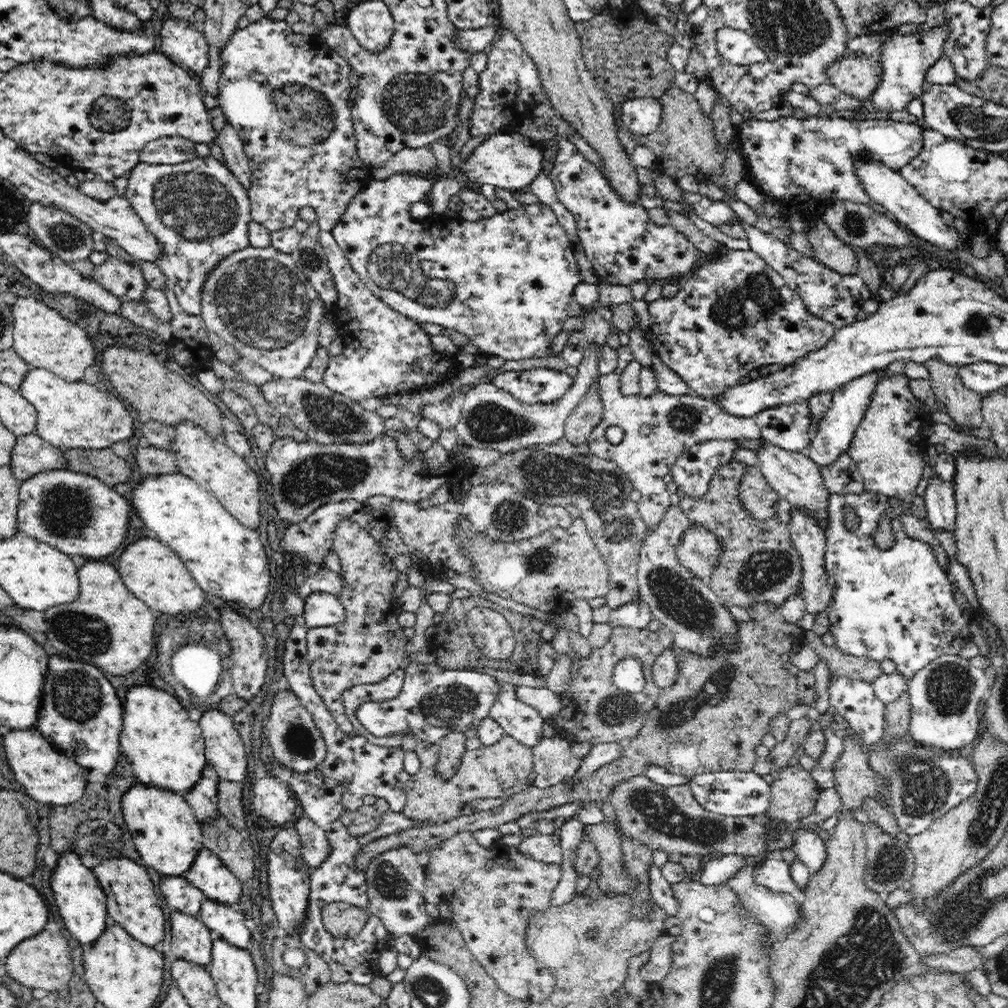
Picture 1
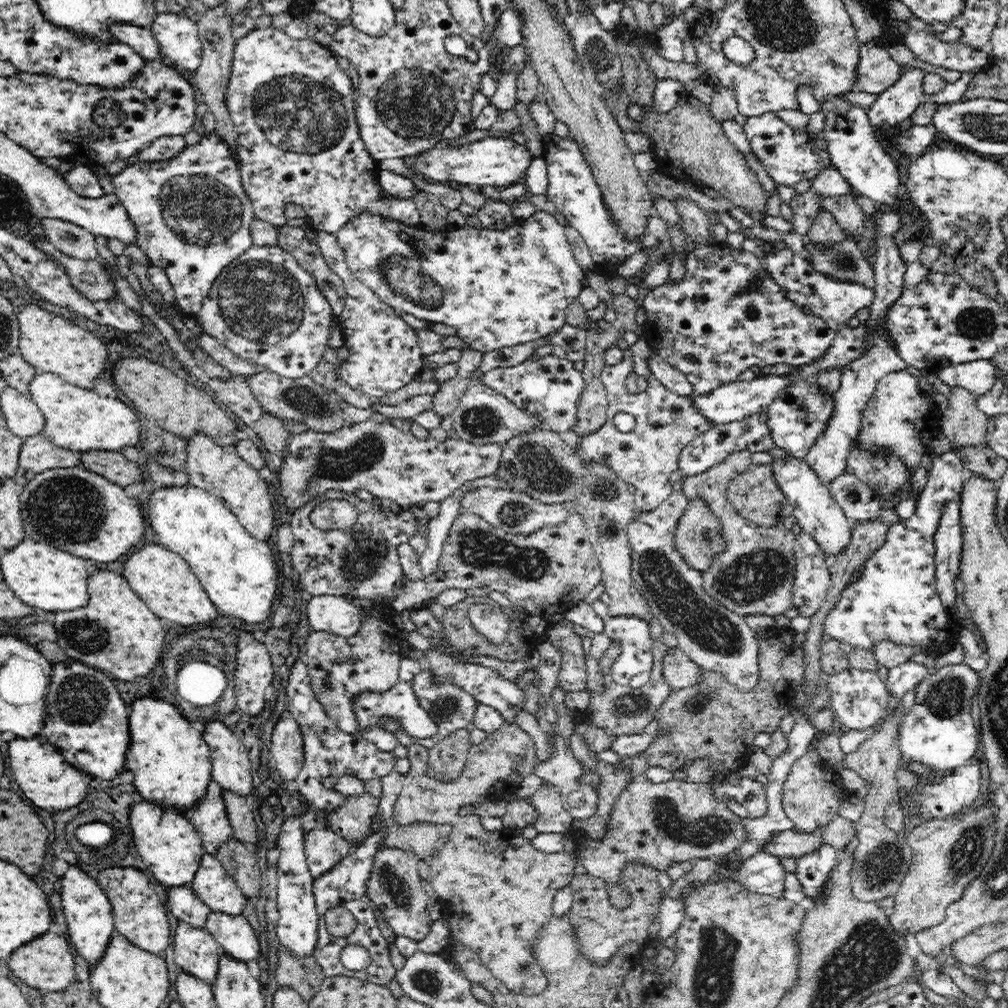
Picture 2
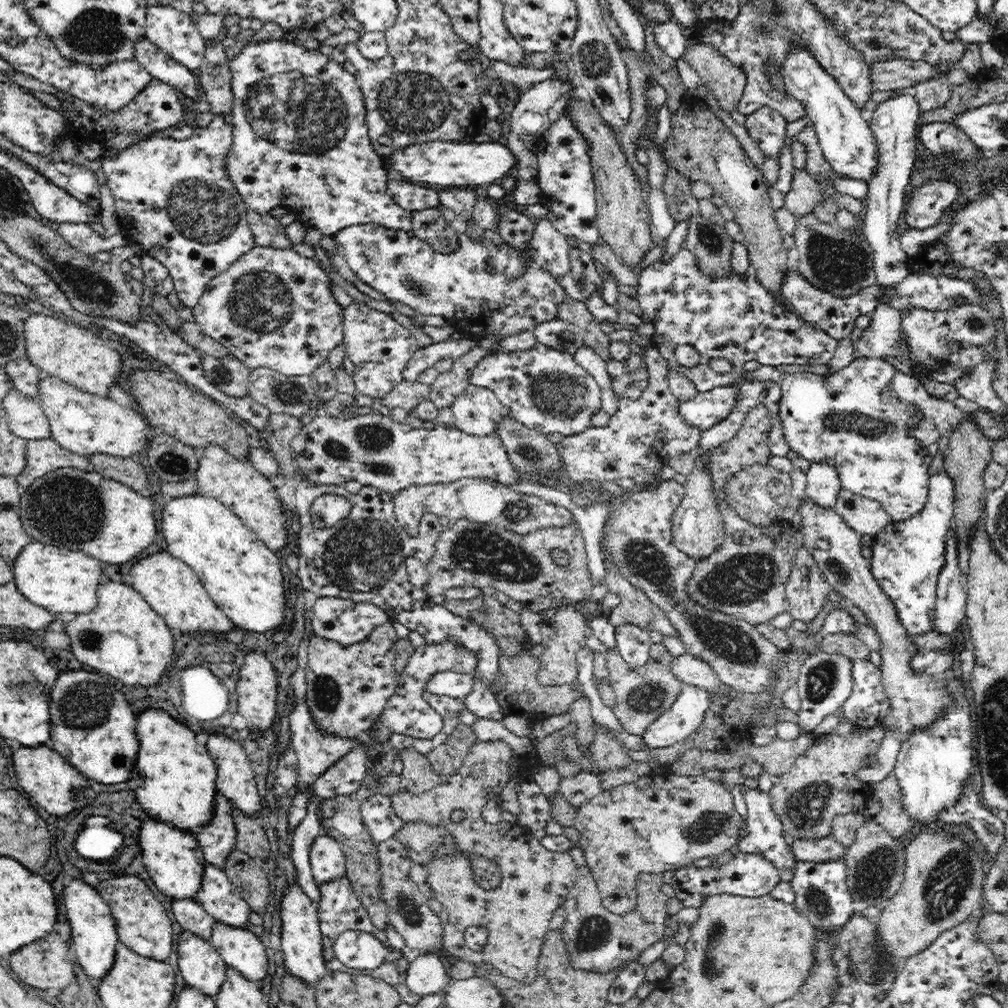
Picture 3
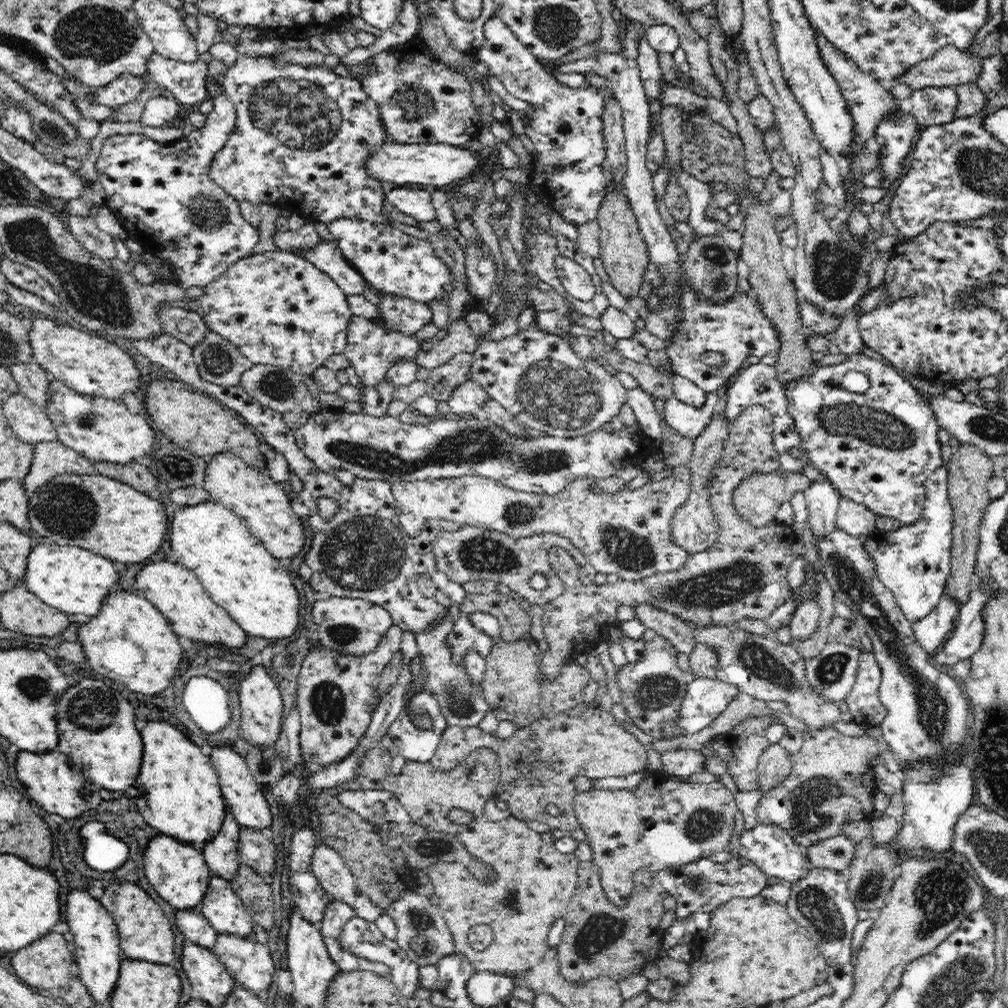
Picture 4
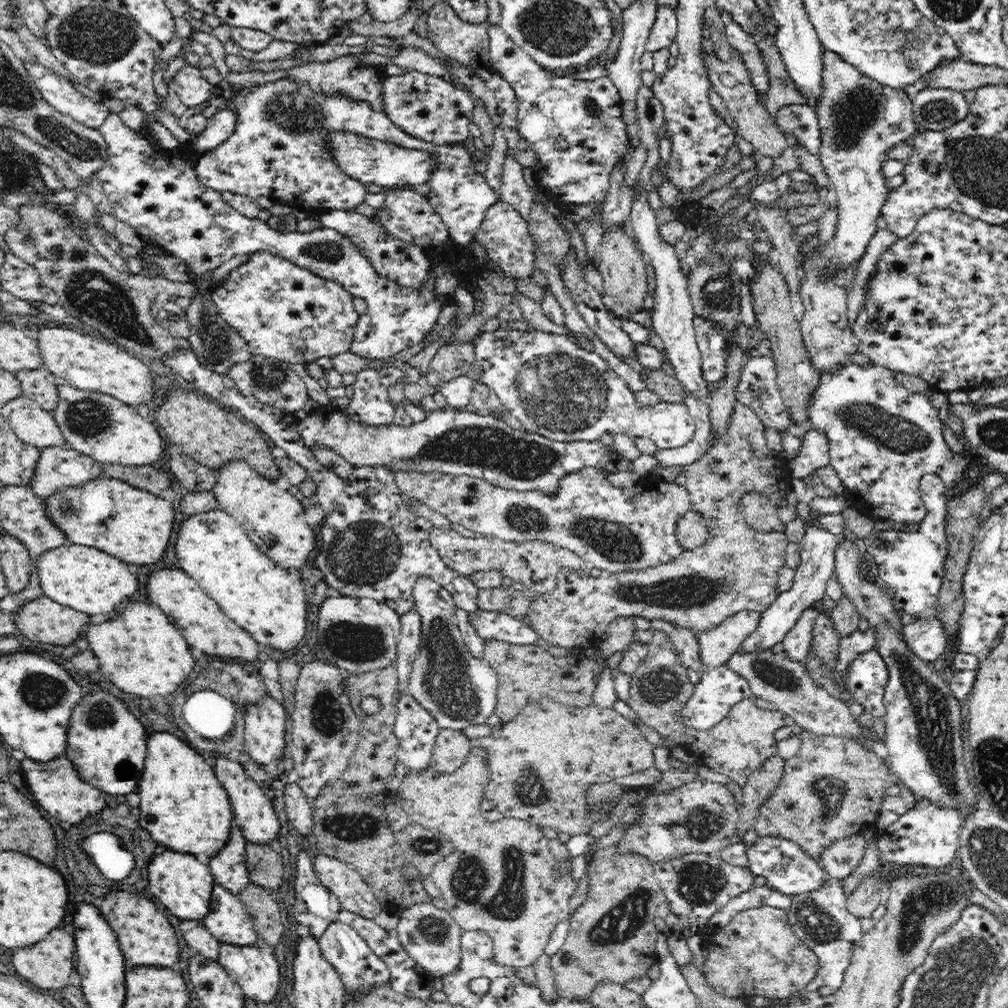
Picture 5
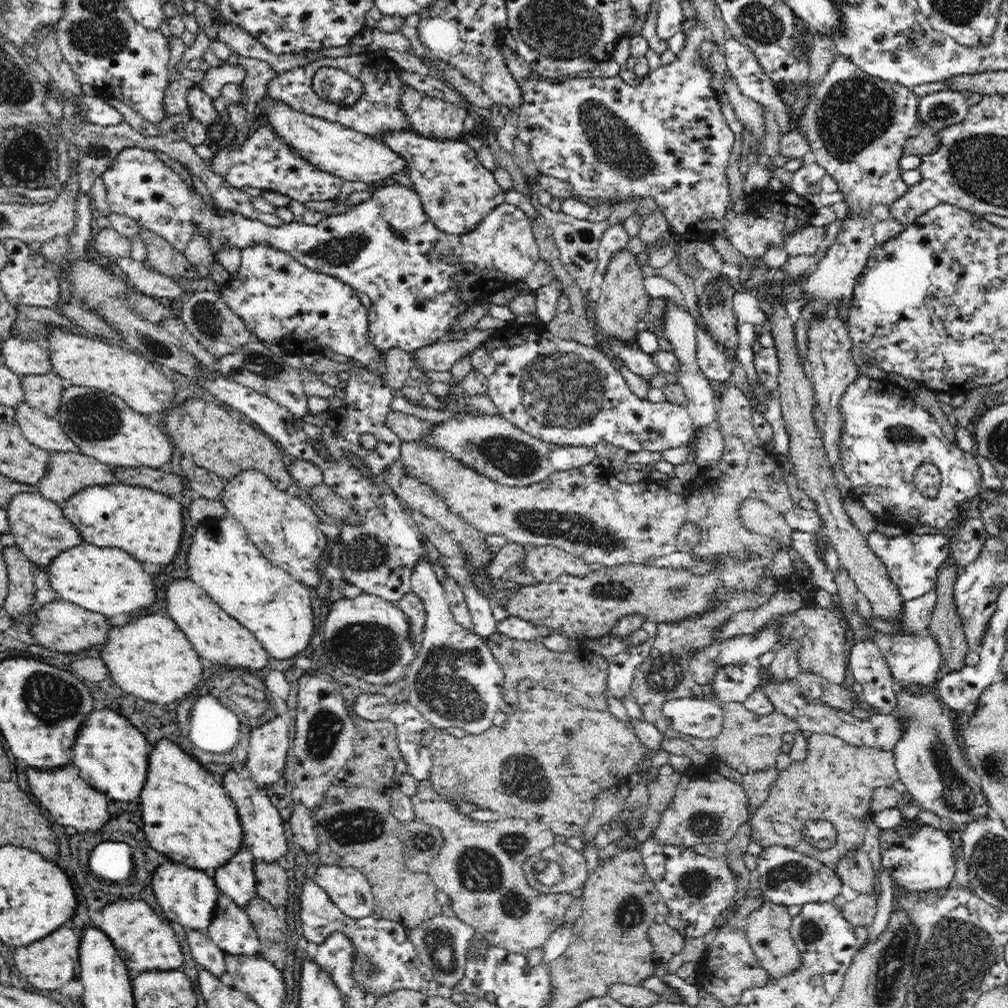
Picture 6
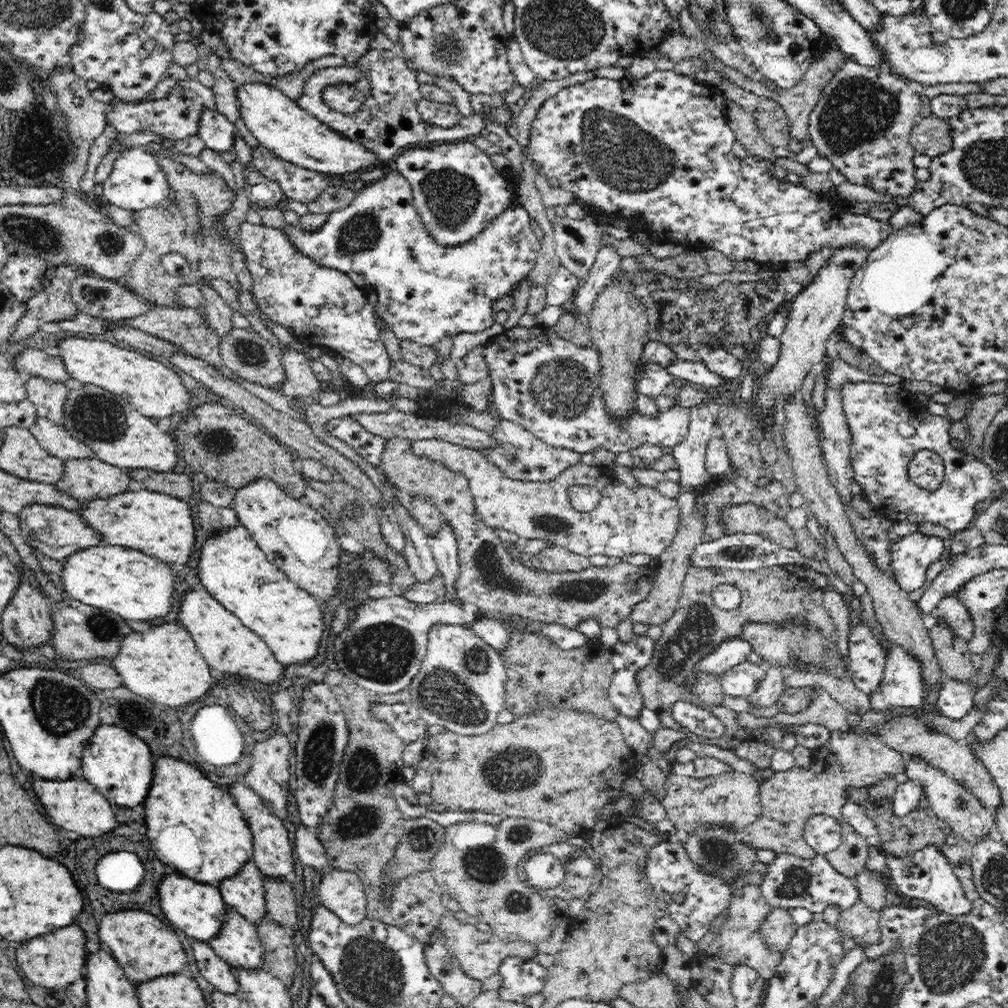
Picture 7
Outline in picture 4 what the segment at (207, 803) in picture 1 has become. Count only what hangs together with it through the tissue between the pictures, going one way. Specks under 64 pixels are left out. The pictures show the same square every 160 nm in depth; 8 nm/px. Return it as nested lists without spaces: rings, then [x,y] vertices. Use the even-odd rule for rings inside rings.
[[[228,812],[221,833],[201,850],[213,874],[228,882],[232,882],[238,876],[240,865],[242,865],[239,859],[241,829]]]

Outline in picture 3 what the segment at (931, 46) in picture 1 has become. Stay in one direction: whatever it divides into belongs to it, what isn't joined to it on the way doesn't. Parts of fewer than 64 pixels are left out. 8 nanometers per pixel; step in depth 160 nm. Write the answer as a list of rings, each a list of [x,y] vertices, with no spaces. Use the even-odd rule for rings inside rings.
[[[902,91],[896,97],[885,100],[874,110],[869,128],[876,142],[876,167],[869,181],[866,194],[865,225],[861,235],[872,245],[875,252],[877,283],[882,286],[896,284],[909,276],[907,254],[902,250],[896,226],[903,212],[905,194],[909,188],[915,162],[916,130],[921,120],[918,102],[911,91]],[[884,303],[873,312],[872,317],[872,328],[862,332],[861,338],[856,339],[855,356],[875,356],[881,359],[896,357],[901,312]]]

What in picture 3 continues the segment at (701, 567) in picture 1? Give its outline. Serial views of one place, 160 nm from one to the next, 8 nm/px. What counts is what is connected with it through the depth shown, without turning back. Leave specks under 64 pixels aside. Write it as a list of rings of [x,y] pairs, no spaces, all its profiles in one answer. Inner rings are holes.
[[[704,450],[702,454],[694,456],[694,468],[686,476],[685,495],[676,507],[671,518],[672,542],[682,551],[695,559],[704,558],[720,546],[725,537],[725,524],[719,514],[715,492],[711,487],[714,481],[711,468],[711,450]]]

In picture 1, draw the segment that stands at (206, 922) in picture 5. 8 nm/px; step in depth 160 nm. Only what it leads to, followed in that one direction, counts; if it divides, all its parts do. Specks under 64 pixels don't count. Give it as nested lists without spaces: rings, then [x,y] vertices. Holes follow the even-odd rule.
[[[208,847],[200,849],[191,867],[182,876],[188,879],[192,886],[200,889],[205,898],[237,907],[242,892],[240,879],[236,878],[234,873],[222,862],[222,859]]]

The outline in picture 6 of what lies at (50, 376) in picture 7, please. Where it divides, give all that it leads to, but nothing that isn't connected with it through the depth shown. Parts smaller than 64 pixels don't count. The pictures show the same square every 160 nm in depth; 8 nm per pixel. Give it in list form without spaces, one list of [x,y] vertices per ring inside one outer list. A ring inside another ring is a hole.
[[[12,336],[2,344],[5,366],[17,375],[45,375],[55,368],[49,351],[42,349],[35,341]]]

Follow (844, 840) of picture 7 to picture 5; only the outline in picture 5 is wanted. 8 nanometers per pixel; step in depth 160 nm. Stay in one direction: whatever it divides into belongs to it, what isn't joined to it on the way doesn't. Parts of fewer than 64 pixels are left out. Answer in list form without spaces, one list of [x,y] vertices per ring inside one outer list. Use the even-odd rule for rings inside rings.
[[[810,731],[801,732],[799,752],[785,762],[782,778],[768,800],[761,806],[753,830],[759,837],[774,837],[798,845],[808,856],[820,860],[823,852],[837,840],[862,835],[874,827],[879,816],[879,806],[884,792],[898,784],[888,758],[878,756],[849,738],[817,735]]]

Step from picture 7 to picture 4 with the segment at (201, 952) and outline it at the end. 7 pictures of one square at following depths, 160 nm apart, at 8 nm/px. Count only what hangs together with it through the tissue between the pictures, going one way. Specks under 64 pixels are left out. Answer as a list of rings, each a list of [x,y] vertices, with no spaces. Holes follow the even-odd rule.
[[[180,911],[175,916],[176,920],[172,923],[185,936],[186,942],[194,943],[208,950],[214,948],[219,934],[210,926],[200,911]]]

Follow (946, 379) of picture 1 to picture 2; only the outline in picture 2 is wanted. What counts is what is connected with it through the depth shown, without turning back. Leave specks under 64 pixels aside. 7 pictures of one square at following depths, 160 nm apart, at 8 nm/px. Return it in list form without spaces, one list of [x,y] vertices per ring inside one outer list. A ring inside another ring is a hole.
[[[951,387],[948,407],[940,413],[941,433],[950,440],[951,450],[980,446],[987,442],[986,426],[991,420],[978,409],[976,395],[962,387]]]

